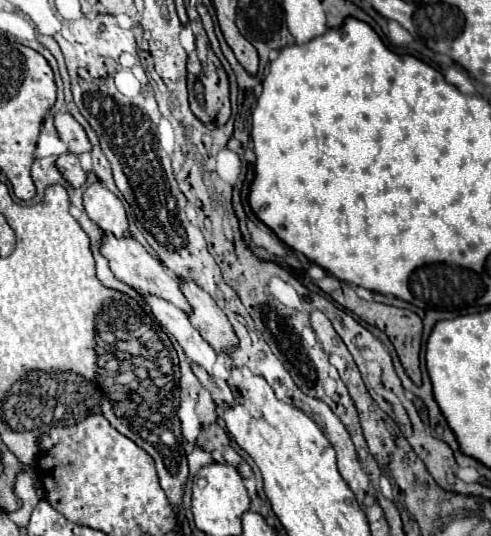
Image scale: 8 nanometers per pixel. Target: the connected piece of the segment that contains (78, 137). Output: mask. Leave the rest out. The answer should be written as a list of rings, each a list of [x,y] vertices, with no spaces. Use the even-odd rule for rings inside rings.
[[[69,113],[55,115],[55,129],[71,153],[83,153],[83,151],[91,149],[91,143],[87,139],[83,127]]]

